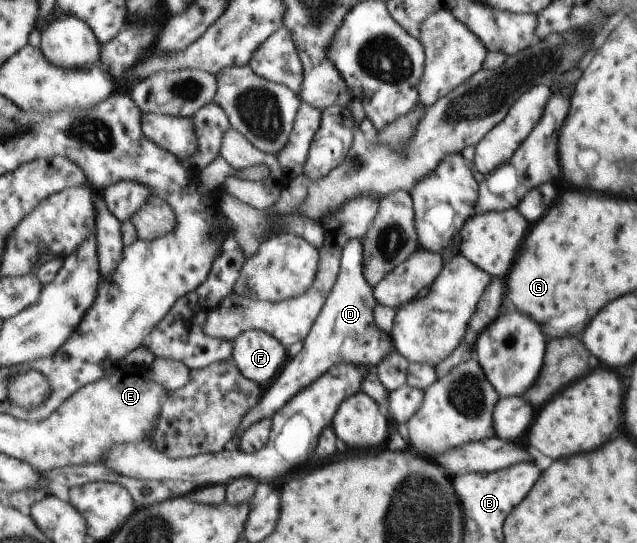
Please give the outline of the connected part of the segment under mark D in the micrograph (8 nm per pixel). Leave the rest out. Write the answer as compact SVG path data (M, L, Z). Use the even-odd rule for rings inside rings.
M352 238L342 249L340 272L336 276L334 288L326 297L326 304L320 310L320 316L316 318L308 336L303 340L302 350L293 357L288 357L278 376L263 391L262 398L244 412L242 428L238 436L244 434L242 432L244 428L250 428L262 418L270 418L292 396L296 398L296 394L304 392L304 388L308 388L310 382L322 376L336 362L350 362L352 366L356 364L356 366L376 370L378 364L382 364L392 352L396 352L392 336L380 330L374 322L373 310L380 304L376 302L374 292L372 292L373 288L364 276L364 249L361 240Z

